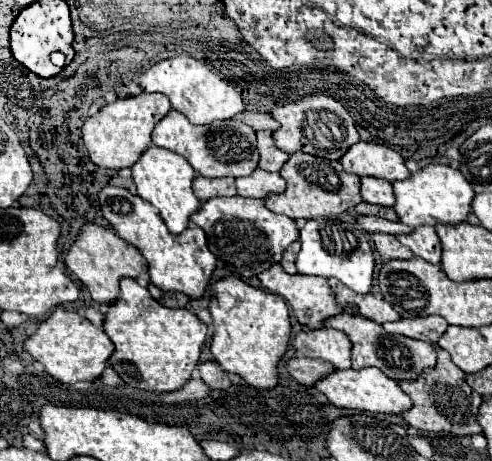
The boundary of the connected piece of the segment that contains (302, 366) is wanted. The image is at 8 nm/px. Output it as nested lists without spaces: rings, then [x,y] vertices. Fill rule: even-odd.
[[[290,358],[286,360],[286,370],[296,382],[312,386],[326,374],[334,372],[334,366],[322,360],[314,360],[314,358]]]

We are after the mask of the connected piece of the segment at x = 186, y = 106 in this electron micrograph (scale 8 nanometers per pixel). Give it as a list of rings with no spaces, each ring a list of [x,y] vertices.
[[[188,54],[156,62],[140,76],[140,86],[146,92],[166,94],[172,102],[172,108],[182,112],[192,124],[210,124],[214,120],[226,120],[244,110],[242,96],[220,73],[209,69],[205,63]]]

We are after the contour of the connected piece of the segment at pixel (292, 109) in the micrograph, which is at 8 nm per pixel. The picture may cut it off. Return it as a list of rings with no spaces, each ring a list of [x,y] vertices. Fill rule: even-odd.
[[[326,94],[304,96],[298,102],[274,108],[270,114],[276,122],[280,122],[280,128],[272,132],[272,138],[276,146],[280,150],[286,150],[288,154],[294,154],[300,150],[314,156],[324,156],[328,160],[338,160],[346,148],[350,148],[354,142],[360,140],[352,114],[342,106],[342,102],[334,102],[334,98],[326,98]],[[322,110],[326,110],[328,114],[322,114]],[[320,118],[324,118],[326,126],[320,124]]]

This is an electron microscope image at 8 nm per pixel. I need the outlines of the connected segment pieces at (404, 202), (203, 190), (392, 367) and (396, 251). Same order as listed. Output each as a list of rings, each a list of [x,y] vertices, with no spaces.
[[[428,164],[422,170],[414,172],[410,178],[392,182],[392,188],[396,198],[394,210],[400,222],[404,222],[410,228],[416,228],[422,224],[434,226],[438,222],[442,224],[464,222],[470,212],[470,202],[474,198],[474,190],[470,182],[466,182],[466,178],[458,170],[446,164]]]
[[[198,176],[194,178],[194,194],[198,200],[210,200],[214,196],[234,196],[236,188],[234,188],[234,178],[204,178]]]
[[[336,314],[334,318],[326,318],[326,322],[322,322],[322,326],[342,330],[350,338],[350,342],[352,342],[352,368],[354,370],[360,370],[366,366],[376,366],[392,380],[414,380],[424,372],[424,368],[430,368],[436,364],[436,352],[428,342],[410,340],[406,336],[386,334],[386,330],[380,324],[370,322],[368,318],[350,316],[350,314]]]
[[[370,234],[370,240],[372,240],[376,252],[382,256],[384,262],[390,258],[412,258],[414,256],[392,234]]]

